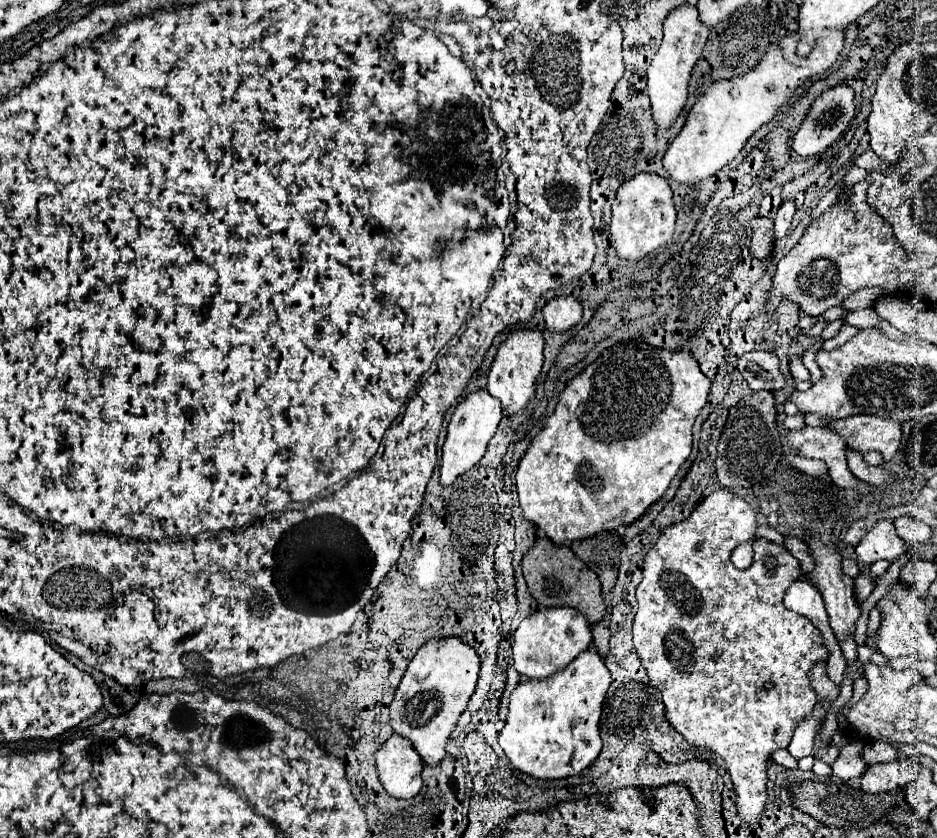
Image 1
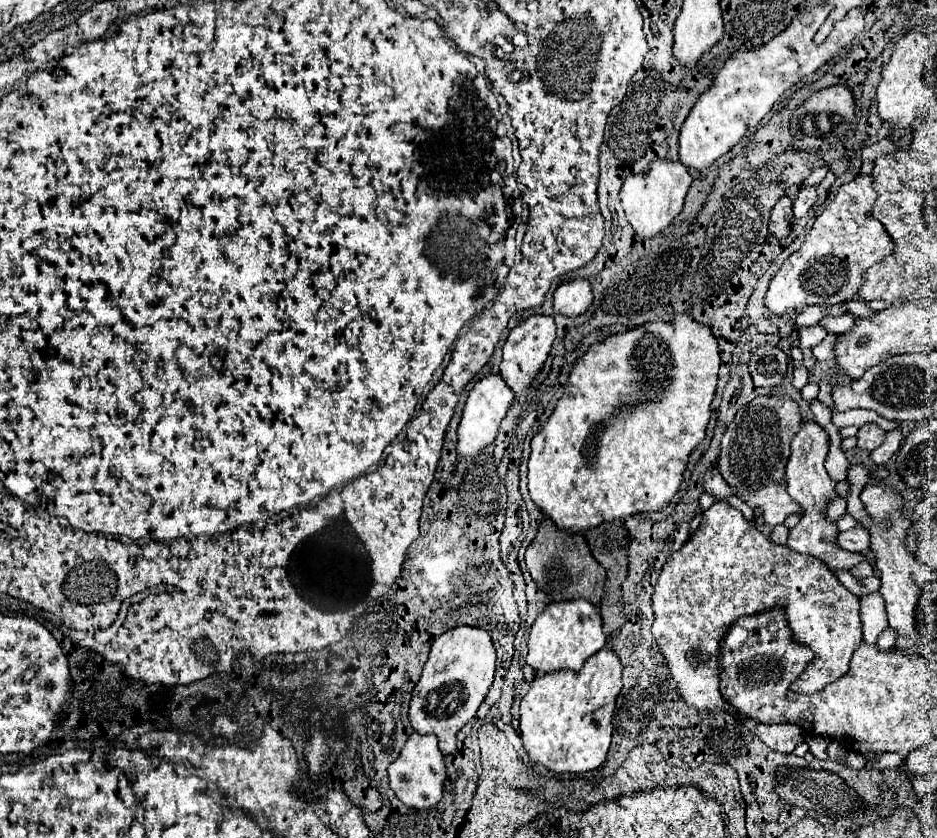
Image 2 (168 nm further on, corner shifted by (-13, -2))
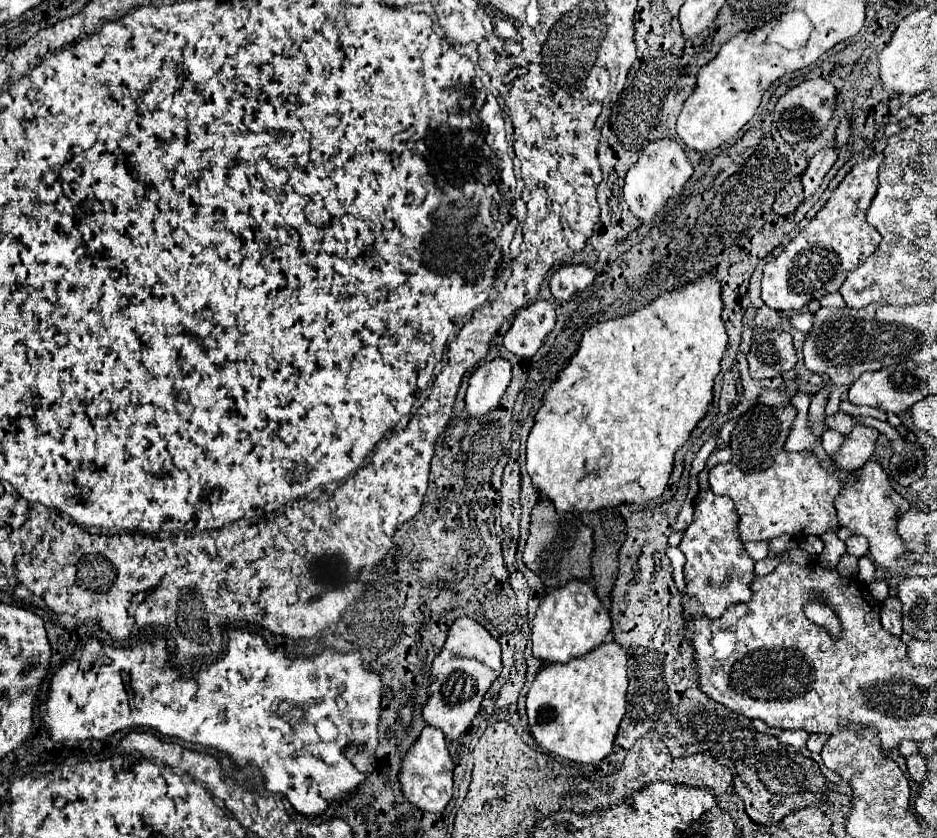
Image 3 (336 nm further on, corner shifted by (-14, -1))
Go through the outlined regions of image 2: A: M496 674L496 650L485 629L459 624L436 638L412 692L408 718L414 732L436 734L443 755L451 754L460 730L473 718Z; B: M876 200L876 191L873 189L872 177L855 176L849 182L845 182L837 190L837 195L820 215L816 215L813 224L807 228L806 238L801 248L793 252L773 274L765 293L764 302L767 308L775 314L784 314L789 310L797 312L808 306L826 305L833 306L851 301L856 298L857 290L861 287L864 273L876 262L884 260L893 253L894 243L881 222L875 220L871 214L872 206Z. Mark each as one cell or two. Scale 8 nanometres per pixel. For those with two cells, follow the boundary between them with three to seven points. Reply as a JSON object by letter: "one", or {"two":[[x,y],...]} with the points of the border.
{"A":"one","B":"one"}

